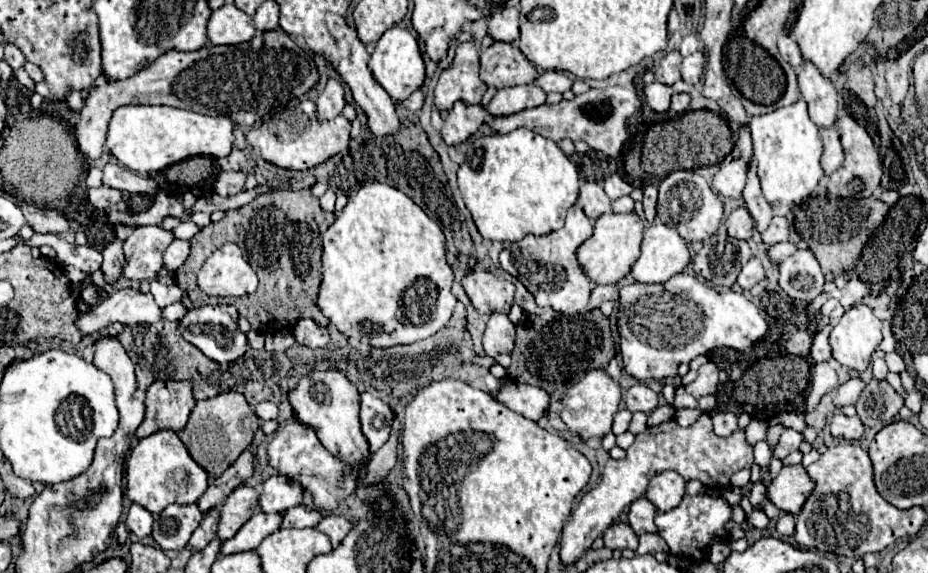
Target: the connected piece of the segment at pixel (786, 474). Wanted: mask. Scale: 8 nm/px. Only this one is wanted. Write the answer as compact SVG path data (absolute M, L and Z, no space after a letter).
M802 465L782 467L778 477L774 477L768 485L768 499L786 513L798 515L804 501L814 489L814 481L808 477Z

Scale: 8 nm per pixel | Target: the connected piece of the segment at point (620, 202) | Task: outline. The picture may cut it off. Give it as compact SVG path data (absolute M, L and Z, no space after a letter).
M624 195L624 197L618 197L612 201L612 211L614 213L630 213L634 209L634 201L630 195Z

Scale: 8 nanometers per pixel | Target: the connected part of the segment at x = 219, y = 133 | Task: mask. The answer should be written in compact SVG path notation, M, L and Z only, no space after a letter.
M126 105L118 107L110 119L106 147L120 165L136 173L156 173L178 161L196 155L220 159L230 155L234 145L234 125L228 117L200 115L194 111L154 105Z

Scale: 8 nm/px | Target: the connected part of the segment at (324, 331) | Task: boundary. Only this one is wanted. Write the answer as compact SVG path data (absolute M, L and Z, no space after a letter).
M300 319L296 323L296 327L291 329L291 333L300 345L310 347L310 349L326 347L328 341L330 341L328 327L322 327L316 321L312 321L312 319Z

